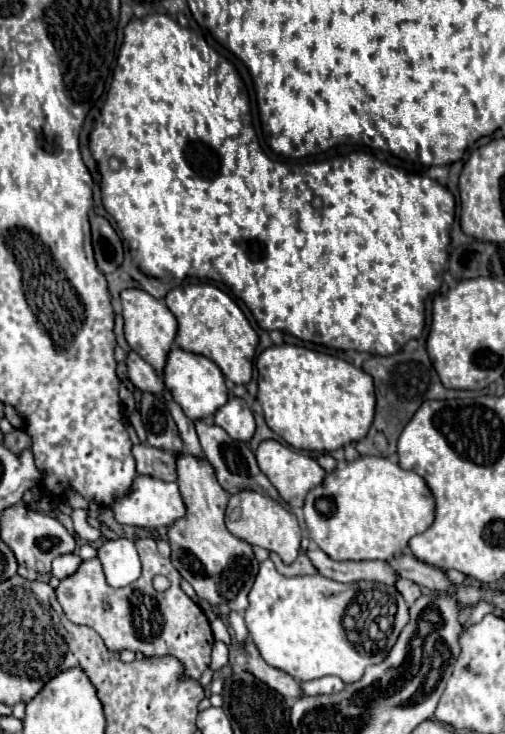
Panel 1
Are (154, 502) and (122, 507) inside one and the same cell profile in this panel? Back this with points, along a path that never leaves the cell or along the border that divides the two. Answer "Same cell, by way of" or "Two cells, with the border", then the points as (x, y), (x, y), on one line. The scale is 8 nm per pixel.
Same cell, by way of (151, 498), (140, 506)

